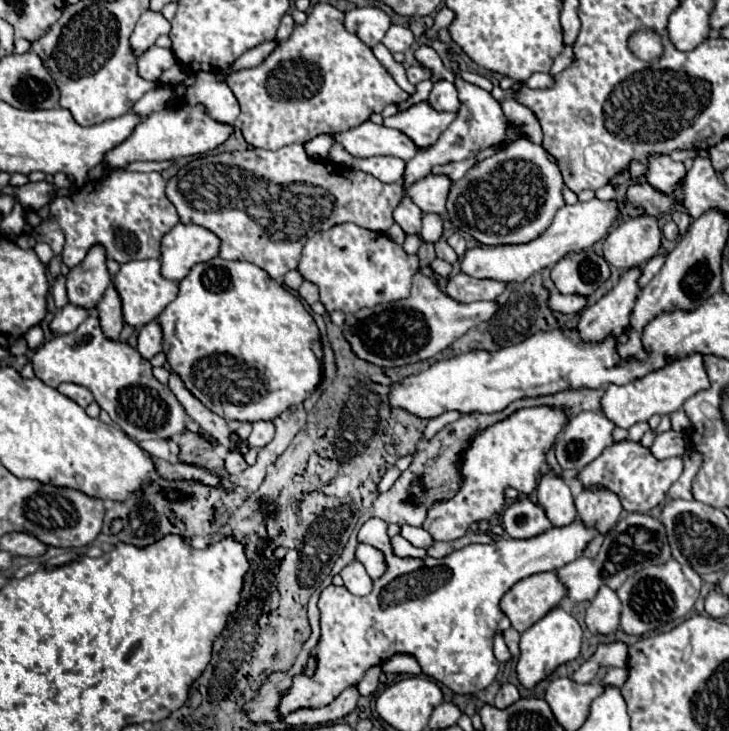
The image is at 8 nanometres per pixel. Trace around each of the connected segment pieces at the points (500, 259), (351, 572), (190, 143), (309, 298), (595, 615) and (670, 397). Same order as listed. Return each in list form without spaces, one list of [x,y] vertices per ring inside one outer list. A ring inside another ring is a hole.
[[[591,199],[587,203],[575,203],[575,205],[563,205],[553,223],[547,227],[545,233],[541,233],[537,239],[523,243],[523,245],[493,245],[493,247],[473,247],[467,249],[467,253],[461,257],[461,271],[477,277],[477,279],[493,279],[503,283],[523,283],[533,273],[553,267],[559,259],[563,259],[567,253],[589,249],[593,243],[605,237],[607,229],[617,219],[617,205],[613,201],[599,201]]]
[[[353,561],[351,565],[343,567],[341,577],[345,581],[345,587],[353,593],[353,595],[367,595],[371,591],[371,577],[367,575],[365,567],[359,561]]]
[[[201,105],[197,107],[167,107],[159,113],[147,115],[131,133],[129,139],[125,139],[121,145],[117,145],[113,151],[107,153],[105,161],[107,167],[119,167],[123,169],[131,161],[171,161],[177,157],[189,157],[189,155],[203,155],[219,145],[223,145],[235,131],[229,123],[213,121],[211,117],[203,115],[205,109]]]
[[[303,281],[303,285],[299,287],[299,295],[301,295],[309,305],[313,305],[315,301],[319,301],[319,289],[317,289],[317,285],[313,285],[313,283],[309,283],[309,281]]]
[[[603,585],[595,599],[591,601],[585,623],[591,633],[601,633],[601,635],[611,635],[619,627],[619,617],[621,617],[621,601],[613,589]]]
[[[695,353],[689,355],[687,359],[679,359],[679,361],[671,361],[667,367],[653,371],[641,379],[635,379],[627,385],[609,385],[603,399],[601,399],[601,407],[603,413],[617,425],[623,429],[629,429],[631,425],[635,425],[637,421],[649,421],[649,417],[657,415],[669,415],[673,411],[679,411],[683,407],[683,403],[693,397],[695,393],[709,389],[709,377],[707,377],[707,369],[703,365],[703,355]]]

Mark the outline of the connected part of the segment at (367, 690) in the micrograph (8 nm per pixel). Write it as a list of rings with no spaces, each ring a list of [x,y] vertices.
[[[371,667],[371,669],[365,673],[363,681],[357,685],[359,693],[361,693],[361,695],[371,695],[371,693],[377,689],[377,685],[379,685],[379,675],[381,675],[381,667]]]

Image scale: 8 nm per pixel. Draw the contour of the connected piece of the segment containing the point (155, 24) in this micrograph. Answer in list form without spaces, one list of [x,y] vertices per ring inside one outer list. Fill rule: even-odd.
[[[151,9],[145,11],[131,35],[131,47],[135,55],[141,55],[145,49],[155,45],[159,35],[167,35],[169,31],[171,31],[171,23],[163,17],[163,13],[155,13]]]

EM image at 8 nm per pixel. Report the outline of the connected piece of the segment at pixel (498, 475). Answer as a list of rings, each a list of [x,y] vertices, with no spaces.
[[[533,407],[533,409],[521,409],[521,411],[513,413],[511,417],[507,417],[505,421],[495,423],[493,427],[485,429],[483,433],[479,433],[473,439],[473,443],[467,449],[467,453],[463,455],[465,483],[463,483],[461,491],[447,503],[435,503],[429,509],[429,513],[427,513],[423,529],[437,541],[459,539],[459,537],[463,537],[467,533],[467,529],[469,529],[469,525],[473,521],[477,521],[477,519],[493,519],[493,517],[499,517],[503,513],[503,507],[505,507],[503,491],[507,487],[519,489],[519,493],[523,493],[523,495],[529,495],[531,491],[535,491],[535,487],[537,487],[535,475],[539,477],[539,473],[543,469],[543,463],[545,463],[545,453],[553,445],[557,435],[563,431],[565,423],[567,423],[567,419],[565,419],[563,411],[553,409],[553,407]]]

